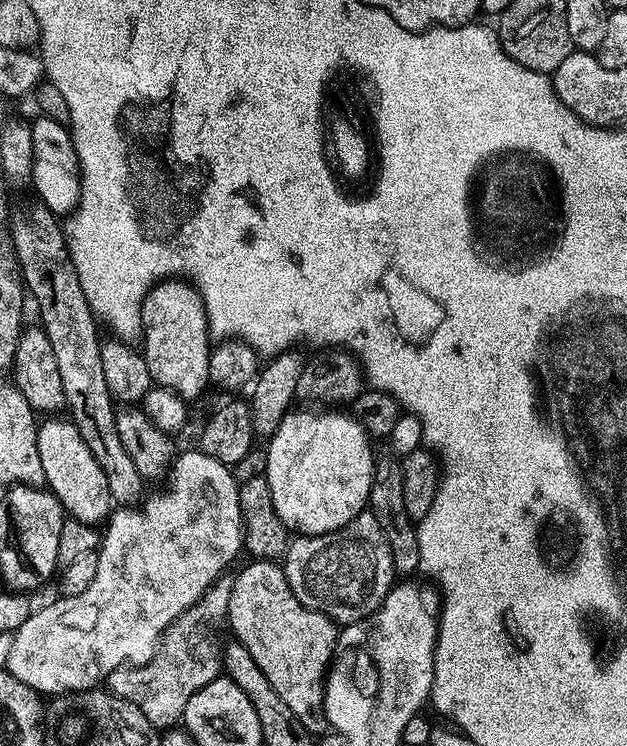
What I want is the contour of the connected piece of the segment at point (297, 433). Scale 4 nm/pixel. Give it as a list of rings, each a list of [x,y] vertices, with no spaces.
[[[324,410],[328,412],[288,412],[280,420],[280,425],[276,428],[276,433],[272,436],[272,441],[266,444],[268,454],[268,471],[266,473],[270,482],[270,494],[274,494],[274,510],[278,510],[278,518],[289,530],[289,533],[301,536],[322,535],[327,532],[338,530],[346,526],[359,514],[369,507],[368,495],[372,489],[372,479],[374,478],[374,466],[376,465],[377,453],[372,452],[373,441],[370,439],[368,431],[360,424],[355,415],[344,413],[344,410]]]

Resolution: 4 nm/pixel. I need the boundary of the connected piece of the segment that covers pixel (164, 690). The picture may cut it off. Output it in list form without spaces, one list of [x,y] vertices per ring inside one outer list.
[[[225,574],[219,576],[211,586],[190,606],[190,610],[182,613],[176,621],[164,631],[164,636],[156,645],[154,658],[145,664],[123,664],[118,670],[114,670],[108,675],[106,681],[107,691],[113,692],[118,698],[126,698],[146,718],[152,723],[152,727],[157,730],[167,730],[177,722],[183,721],[186,702],[206,686],[206,682],[214,682],[225,671],[224,668],[224,644],[220,641],[220,631],[225,631],[228,623],[228,611],[230,610],[230,592],[232,590],[233,577]]]

